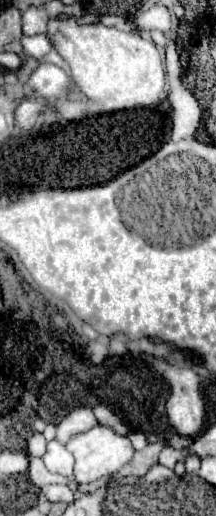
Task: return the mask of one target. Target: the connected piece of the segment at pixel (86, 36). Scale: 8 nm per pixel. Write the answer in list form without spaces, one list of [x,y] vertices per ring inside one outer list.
[[[58,16],[48,20],[46,36],[54,50],[68,62],[82,96],[98,106],[106,110],[130,110],[160,100],[164,90],[164,62],[152,42],[104,24],[78,24],[76,18]]]

